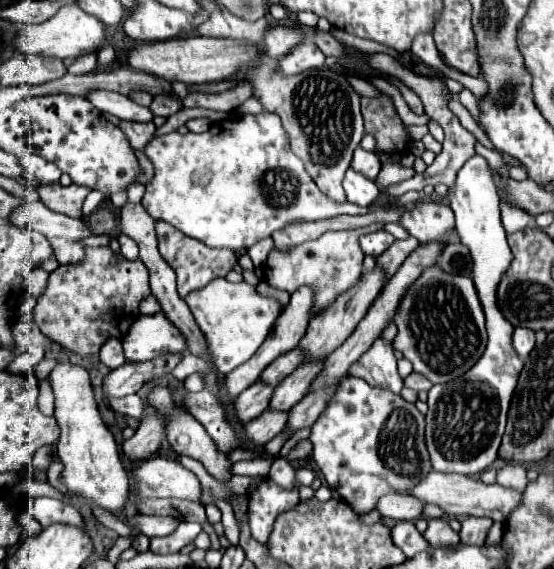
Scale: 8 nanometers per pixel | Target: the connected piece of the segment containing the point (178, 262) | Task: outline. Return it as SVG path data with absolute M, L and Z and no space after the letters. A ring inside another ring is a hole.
M156 222L156 236L158 236L158 248L160 248L162 258L176 270L180 298L186 298L190 292L204 288L214 278L224 278L238 262L238 256L232 250L210 248L204 242L198 242L198 240L182 234L180 230L174 230L174 226L170 226L168 222Z

